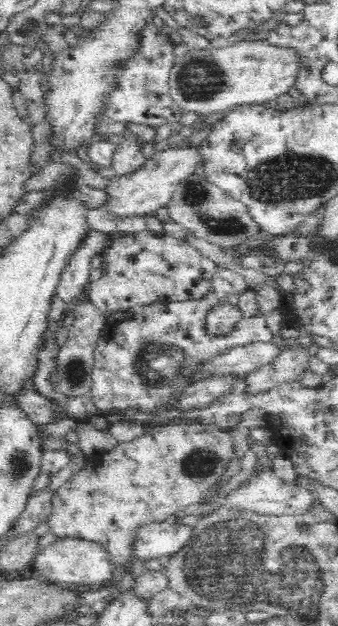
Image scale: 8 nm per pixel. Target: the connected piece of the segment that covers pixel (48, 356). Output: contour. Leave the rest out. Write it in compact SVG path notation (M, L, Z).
M191 235L188 236L188 241L193 248L199 250L218 266L212 279L212 286L215 288L221 288L221 284L227 284L227 270L233 270L246 279L248 288L256 290L259 308L257 315L247 319L242 318L229 336L212 338L205 331L207 308L203 314L203 302L211 302L210 290L207 296L199 300L141 305L137 309L138 315L131 320L118 323L107 322L103 327L101 339L94 354L91 390L87 394L67 396L54 388L51 383L51 370L54 371L56 366L55 359L60 352L60 347L50 339L43 344L41 348L43 352L39 352L38 367L30 382L33 386L32 390L49 397L66 412L66 416L76 420L96 420L100 417L110 420L113 417L122 416L129 407L147 413L155 410L157 406L165 406L177 390L183 390L191 385L193 382L189 376L197 370L199 364L205 364L207 360L224 354L234 347L256 342L271 342L273 334L266 325L266 314L280 308L283 296L292 303L293 293L281 289L272 276L265 275L256 269L244 269L217 245Z

